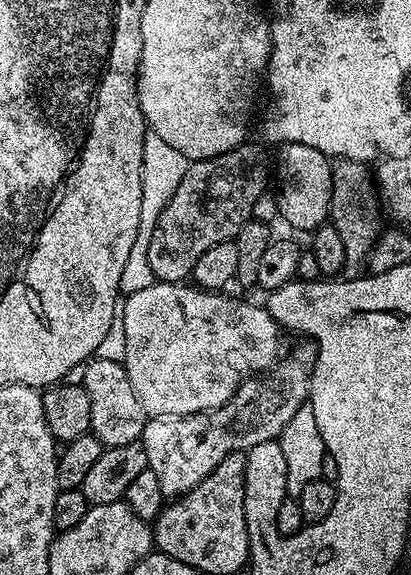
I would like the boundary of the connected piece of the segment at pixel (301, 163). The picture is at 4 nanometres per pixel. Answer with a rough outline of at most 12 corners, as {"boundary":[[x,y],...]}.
{"boundary":[[283,142],[279,218],[313,232],[330,215],[331,160]]}

